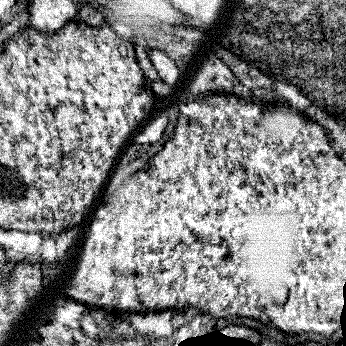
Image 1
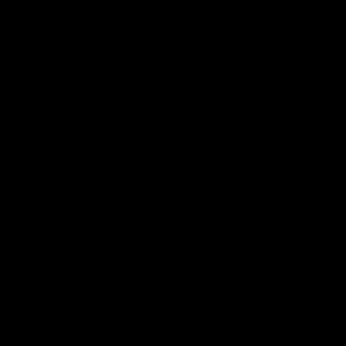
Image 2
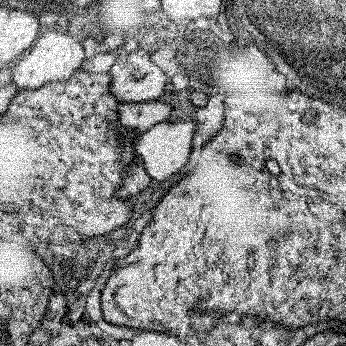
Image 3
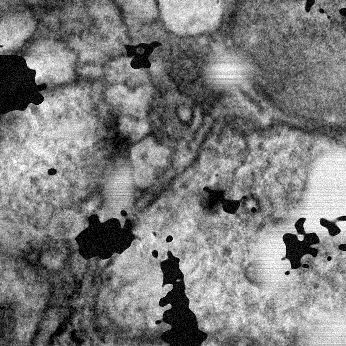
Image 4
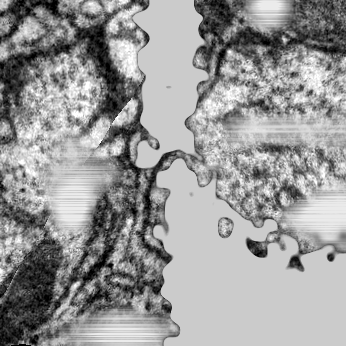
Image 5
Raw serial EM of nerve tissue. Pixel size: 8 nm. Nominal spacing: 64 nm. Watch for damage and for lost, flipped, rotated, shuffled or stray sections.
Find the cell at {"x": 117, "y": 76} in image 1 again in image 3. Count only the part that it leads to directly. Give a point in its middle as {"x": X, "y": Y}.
{"x": 41, "y": 187}

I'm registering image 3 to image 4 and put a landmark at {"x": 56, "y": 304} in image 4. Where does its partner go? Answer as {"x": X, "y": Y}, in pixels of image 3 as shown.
{"x": 65, "y": 288}

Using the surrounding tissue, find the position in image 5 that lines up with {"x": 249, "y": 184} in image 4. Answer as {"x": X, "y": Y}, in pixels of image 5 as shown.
{"x": 265, "y": 108}

